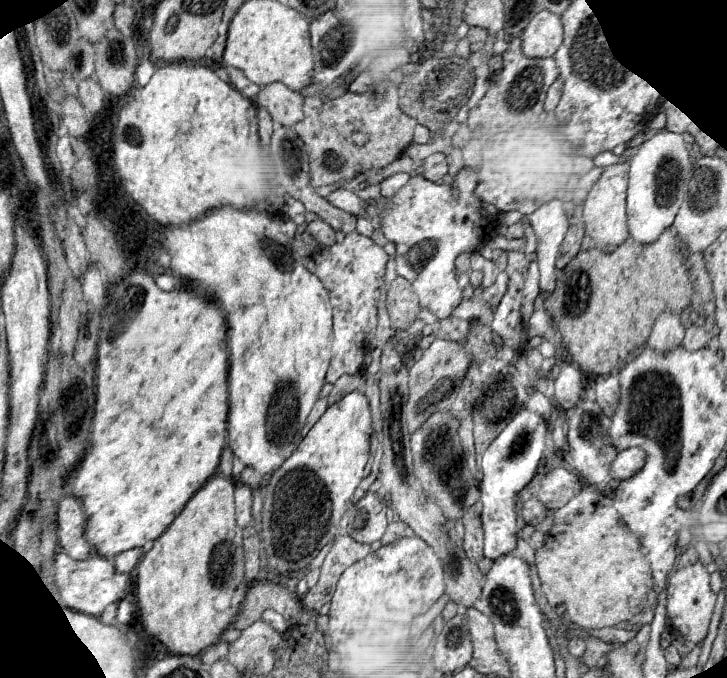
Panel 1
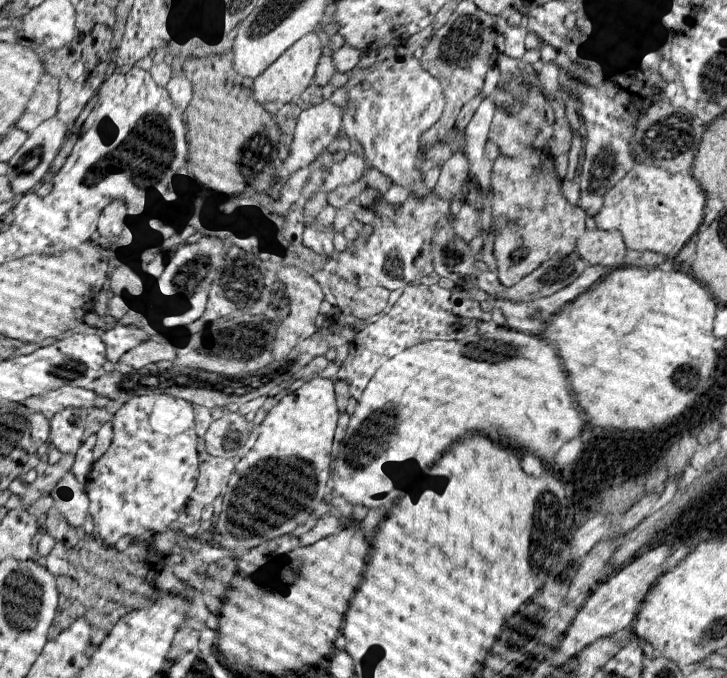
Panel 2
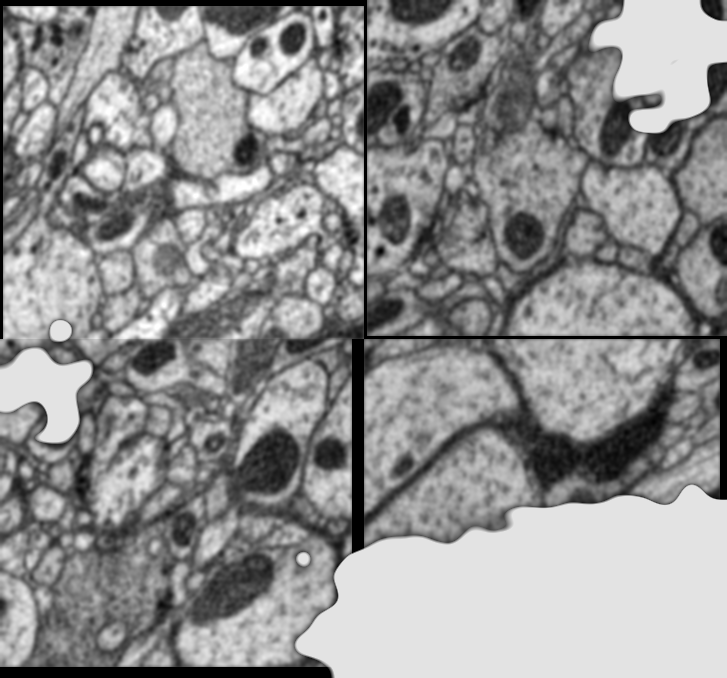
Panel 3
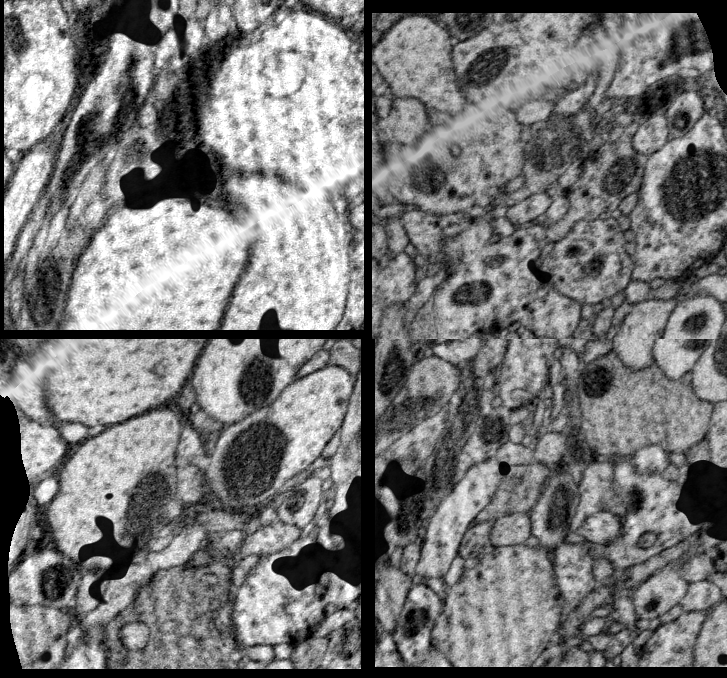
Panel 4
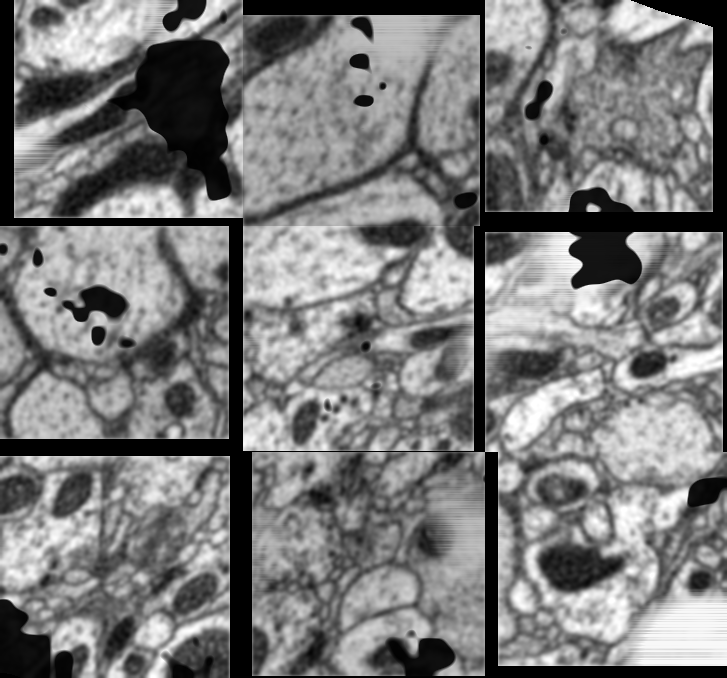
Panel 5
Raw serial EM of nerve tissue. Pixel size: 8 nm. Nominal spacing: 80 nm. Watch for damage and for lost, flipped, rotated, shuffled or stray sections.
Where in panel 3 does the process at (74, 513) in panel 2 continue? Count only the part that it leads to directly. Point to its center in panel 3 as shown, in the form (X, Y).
(46, 505)

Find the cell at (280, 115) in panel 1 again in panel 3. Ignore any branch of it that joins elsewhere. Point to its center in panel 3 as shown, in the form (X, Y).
(586, 234)

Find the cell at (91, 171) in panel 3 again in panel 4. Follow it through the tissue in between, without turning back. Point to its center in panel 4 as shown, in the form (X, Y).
(600, 529)

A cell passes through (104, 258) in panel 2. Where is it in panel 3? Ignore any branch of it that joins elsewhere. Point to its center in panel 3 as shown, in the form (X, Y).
(27, 314)

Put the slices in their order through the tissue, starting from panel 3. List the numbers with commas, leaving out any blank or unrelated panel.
3, 4, 5, 1, 2

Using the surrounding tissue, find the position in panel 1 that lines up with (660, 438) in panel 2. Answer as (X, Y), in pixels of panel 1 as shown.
(104, 176)

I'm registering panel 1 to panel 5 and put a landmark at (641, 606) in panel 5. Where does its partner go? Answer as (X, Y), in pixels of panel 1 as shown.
(719, 447)

